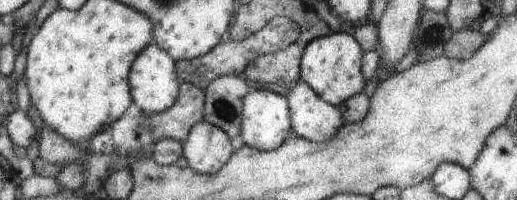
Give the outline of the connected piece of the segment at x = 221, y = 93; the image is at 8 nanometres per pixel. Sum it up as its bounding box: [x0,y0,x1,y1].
[206,75,248,138]

